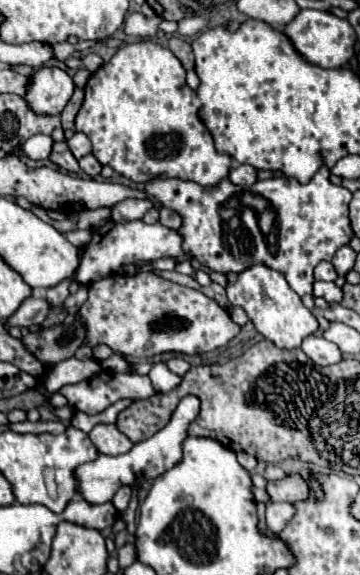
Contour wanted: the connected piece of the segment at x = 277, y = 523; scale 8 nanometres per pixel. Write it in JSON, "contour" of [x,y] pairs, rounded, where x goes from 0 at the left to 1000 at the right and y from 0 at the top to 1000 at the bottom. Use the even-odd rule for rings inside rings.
{"contour":[[[806,875],[739,878],[739,917],[761,930],[772,930],[811,899],[817,899],[817,878],[806,878]]]}

